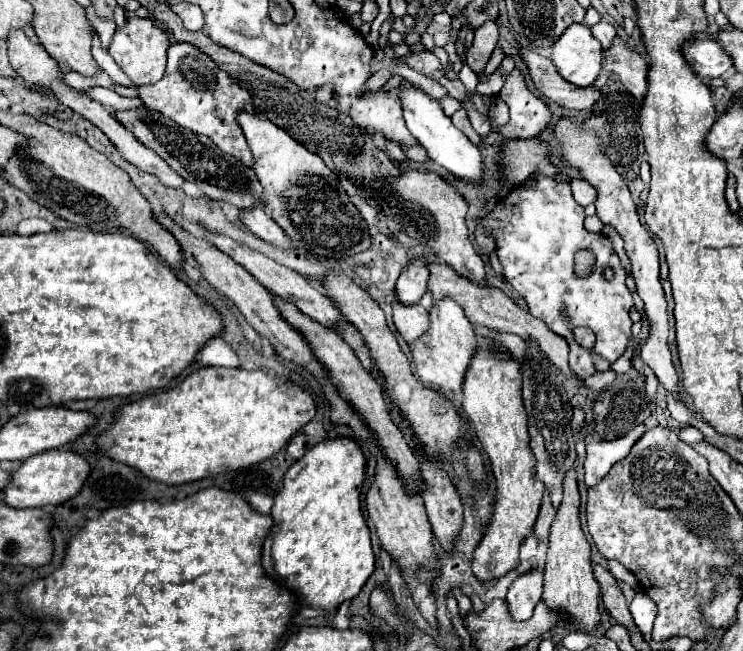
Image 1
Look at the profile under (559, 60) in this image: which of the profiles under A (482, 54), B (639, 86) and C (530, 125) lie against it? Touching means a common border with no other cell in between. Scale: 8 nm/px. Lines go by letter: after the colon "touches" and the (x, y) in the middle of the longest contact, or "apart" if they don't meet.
A: apart
B: touches (603, 62)
C: apart

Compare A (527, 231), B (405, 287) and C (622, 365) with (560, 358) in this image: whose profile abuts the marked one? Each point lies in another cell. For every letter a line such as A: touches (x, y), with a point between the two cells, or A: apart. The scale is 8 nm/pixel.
A: touches (556, 334)
B: touches (428, 276)
C: apart

